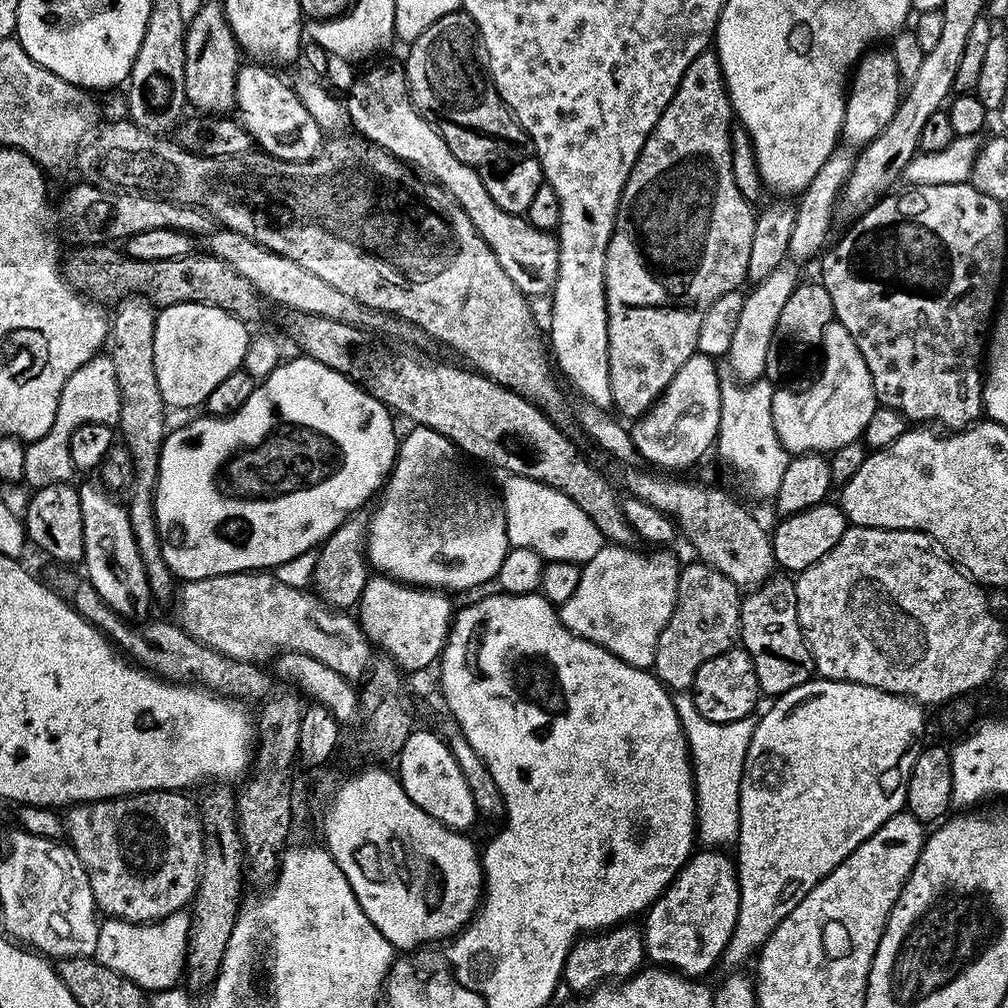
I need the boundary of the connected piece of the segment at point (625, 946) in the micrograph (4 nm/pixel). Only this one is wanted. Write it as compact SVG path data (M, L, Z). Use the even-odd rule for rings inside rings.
M625 922L615 928L585 934L572 945L570 954L564 959L563 983L568 984L572 994L587 994L605 982L619 982L641 971L646 964L644 934L635 923Z

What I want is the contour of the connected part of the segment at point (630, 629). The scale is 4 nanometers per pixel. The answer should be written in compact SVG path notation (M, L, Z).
M605 543L581 567L573 596L559 605L560 623L574 635L610 650L622 662L651 669L659 635L675 608L680 569L681 565L668 552L639 552L636 548Z

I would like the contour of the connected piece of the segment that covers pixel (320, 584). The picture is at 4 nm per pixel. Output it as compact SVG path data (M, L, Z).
M353 514L334 529L317 551L317 565L311 581L311 587L321 601L329 608L352 610L359 605L362 590L370 575L370 565L366 559L366 537L368 520L360 514Z

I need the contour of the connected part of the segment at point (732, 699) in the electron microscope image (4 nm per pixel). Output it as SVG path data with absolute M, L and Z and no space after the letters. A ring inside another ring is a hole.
M737 646L702 663L693 678L690 695L694 706L698 706L698 714L702 714L702 718L710 718L710 722L729 724L753 715L757 711L756 703L762 700L762 693L748 651Z

